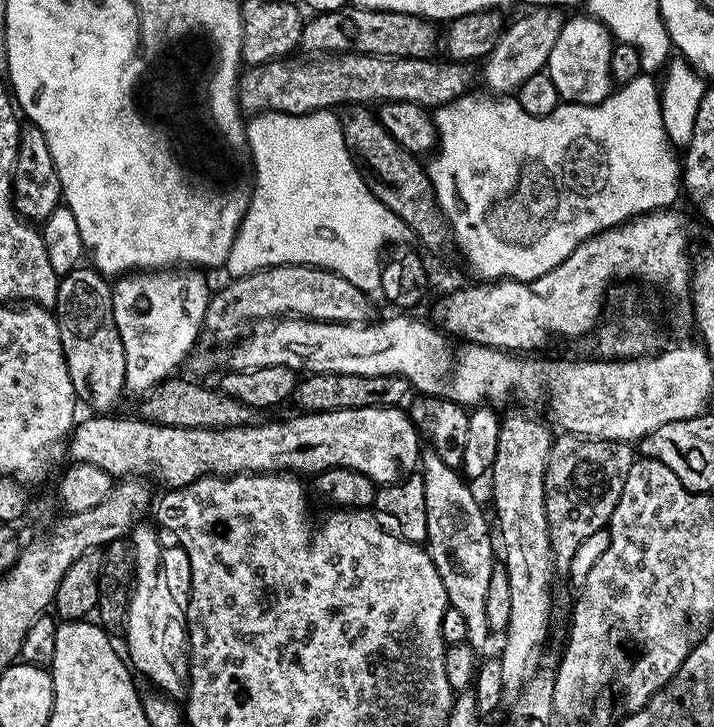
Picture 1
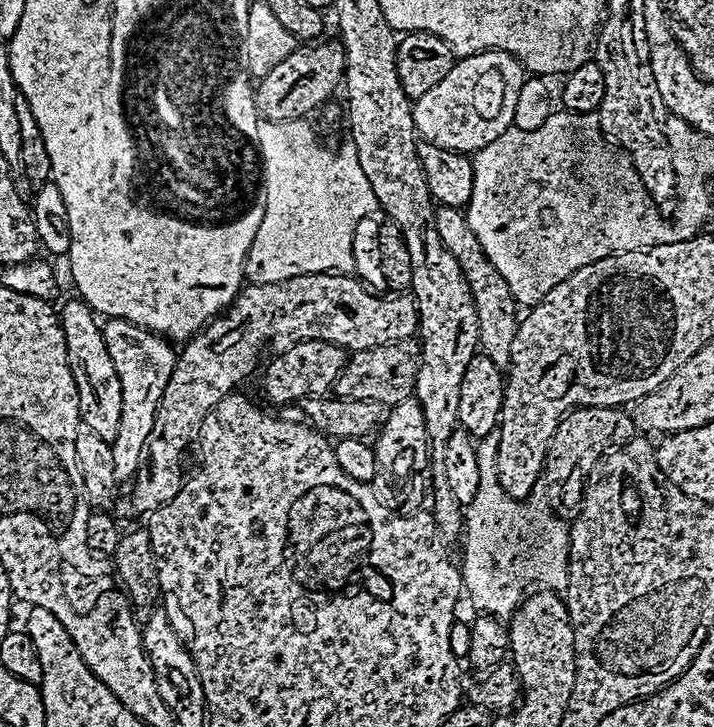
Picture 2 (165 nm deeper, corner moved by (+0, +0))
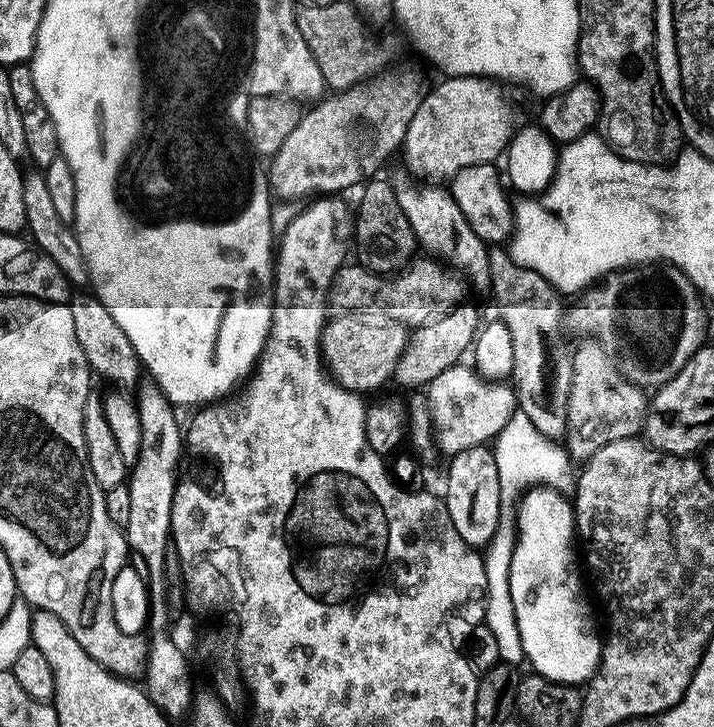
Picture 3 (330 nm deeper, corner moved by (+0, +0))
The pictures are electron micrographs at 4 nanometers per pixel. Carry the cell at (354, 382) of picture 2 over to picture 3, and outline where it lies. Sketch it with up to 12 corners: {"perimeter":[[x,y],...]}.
{"perimeter":[[474,307],[419,325],[394,373],[424,390],[459,365],[478,330]]}

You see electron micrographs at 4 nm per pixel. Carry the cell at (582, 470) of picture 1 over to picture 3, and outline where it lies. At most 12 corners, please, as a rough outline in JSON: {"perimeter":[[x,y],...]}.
{"perimeter":[[603,345],[572,356],[566,451],[586,462],[643,433],[645,389]]}

